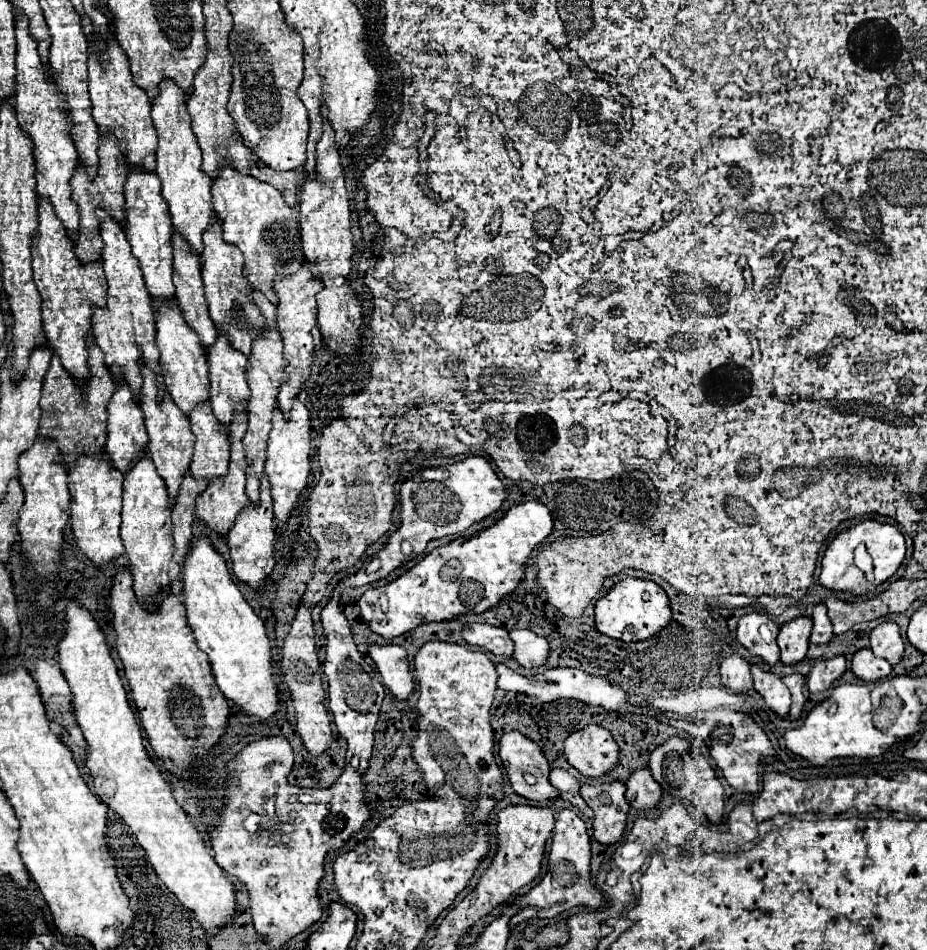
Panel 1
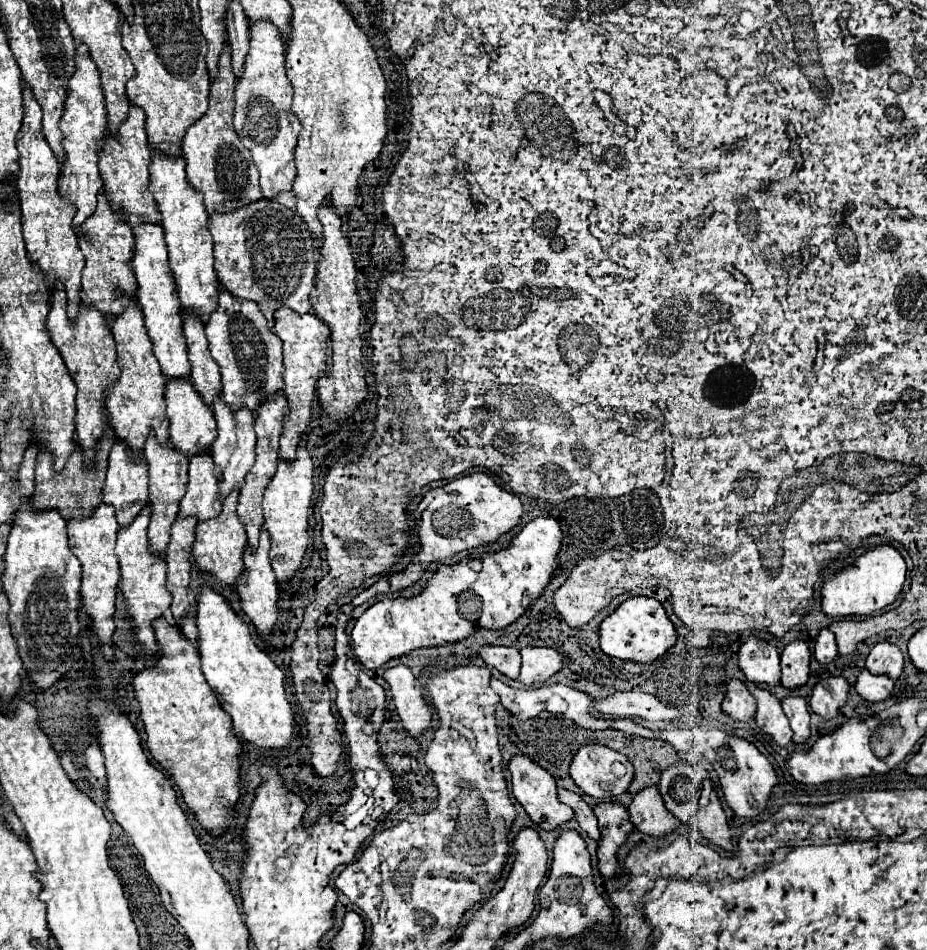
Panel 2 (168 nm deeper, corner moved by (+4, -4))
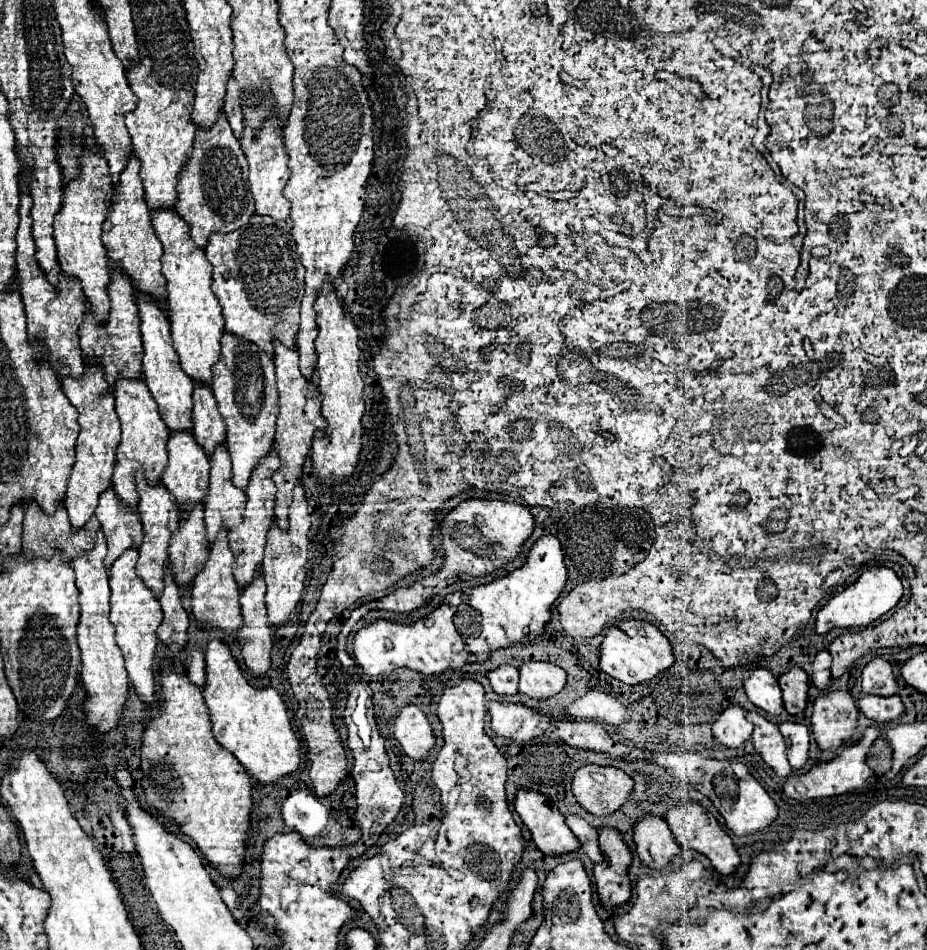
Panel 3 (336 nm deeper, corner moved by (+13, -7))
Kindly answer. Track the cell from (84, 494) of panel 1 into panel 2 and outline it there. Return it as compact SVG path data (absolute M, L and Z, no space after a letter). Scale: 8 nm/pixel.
M107 503L97 505L89 517L81 517L81 519L73 517L67 521L71 551L83 565L83 583L81 583L83 607L93 619L93 631L99 635L105 659L113 659L111 635L115 631L113 613L115 613L115 593L117 593L117 581L119 581L119 561L113 553L117 527L119 525L115 519L115 507Z

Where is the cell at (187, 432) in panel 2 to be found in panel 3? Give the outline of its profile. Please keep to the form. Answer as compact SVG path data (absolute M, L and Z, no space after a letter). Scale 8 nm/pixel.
M176 432L176 434L170 434L168 454L170 454L170 462L162 474L162 484L176 498L178 510L182 508L188 510L196 504L202 504L208 494L208 472L210 472L210 460L202 452L202 446L196 444L190 432Z

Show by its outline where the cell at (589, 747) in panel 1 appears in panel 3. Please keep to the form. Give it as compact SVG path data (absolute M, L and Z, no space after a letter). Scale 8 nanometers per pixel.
M582 766L572 780L572 792L578 804L594 814L608 816L616 812L632 794L632 778L612 766Z

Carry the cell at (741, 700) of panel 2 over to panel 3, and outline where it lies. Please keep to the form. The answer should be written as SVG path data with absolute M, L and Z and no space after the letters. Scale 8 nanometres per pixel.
M728 706L712 724L714 742L726 748L740 748L752 738L752 724L740 706Z

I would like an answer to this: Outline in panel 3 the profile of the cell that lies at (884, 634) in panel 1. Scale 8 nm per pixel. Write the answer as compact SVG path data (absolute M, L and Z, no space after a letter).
M874 658L862 670L862 694L874 696L892 696L898 692L892 666L882 658Z

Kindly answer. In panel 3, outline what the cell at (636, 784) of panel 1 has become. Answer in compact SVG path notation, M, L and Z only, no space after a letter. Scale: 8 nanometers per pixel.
M646 816L636 822L634 842L642 864L652 870L666 868L666 864L682 852L682 846L674 840L670 826L656 816Z

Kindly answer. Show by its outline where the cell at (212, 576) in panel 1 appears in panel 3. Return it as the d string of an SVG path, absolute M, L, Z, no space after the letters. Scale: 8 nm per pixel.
M212 640L206 646L206 686L204 686L202 694L204 694L204 700L208 706L208 714L212 720L212 732L214 732L216 742L224 750L234 754L236 760L250 772L250 776L254 780L258 780L262 784L274 784L274 782L280 782L284 776L298 770L298 766L300 766L300 742L292 732L282 698L270 686L264 690L258 690L256 686L252 686L248 682L248 678L244 676L244 672L240 672L228 646L222 644L220 640Z

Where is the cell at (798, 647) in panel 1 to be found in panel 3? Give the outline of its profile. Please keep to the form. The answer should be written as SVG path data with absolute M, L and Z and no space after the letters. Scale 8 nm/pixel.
M794 666L778 678L778 684L780 684L782 694L784 694L786 712L790 716L804 714L804 710L808 706L808 688L810 688L806 672L802 668Z

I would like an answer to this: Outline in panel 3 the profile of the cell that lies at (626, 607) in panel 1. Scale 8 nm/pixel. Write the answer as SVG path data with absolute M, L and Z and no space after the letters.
M624 620L618 626L606 630L604 642L600 646L600 668L608 676L628 686L636 686L666 672L672 664L674 664L674 654L668 644L668 638L654 624L646 620Z

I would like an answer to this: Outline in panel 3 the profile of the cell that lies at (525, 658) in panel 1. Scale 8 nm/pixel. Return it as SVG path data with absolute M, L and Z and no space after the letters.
M530 662L520 668L520 692L534 698L546 700L556 696L566 686L566 672L550 662Z

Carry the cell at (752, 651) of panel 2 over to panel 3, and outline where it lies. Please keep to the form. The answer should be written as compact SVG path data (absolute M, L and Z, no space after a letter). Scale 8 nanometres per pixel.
M750 668L748 672L750 678L744 682L744 690L750 702L772 716L782 714L784 702L782 702L782 690L778 686L776 676L772 676L770 670L762 670L762 668Z

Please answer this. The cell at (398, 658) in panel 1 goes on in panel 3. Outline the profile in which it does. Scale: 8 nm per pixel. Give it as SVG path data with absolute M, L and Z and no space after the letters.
M414 704L402 708L396 718L396 740L400 742L406 756L416 762L424 762L430 750L436 744L436 736L432 734L430 722L422 714L422 710Z

